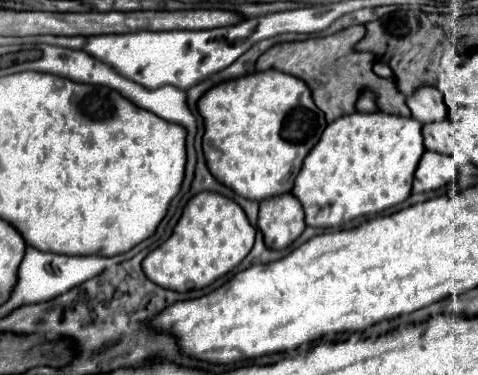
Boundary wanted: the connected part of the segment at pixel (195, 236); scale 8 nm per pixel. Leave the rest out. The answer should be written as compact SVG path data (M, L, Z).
M201 192L193 196L185 206L183 216L173 230L173 236L163 246L153 250L141 262L141 266L145 276L157 286L175 292L201 290L223 274L231 272L251 252L253 242L255 228L249 224L245 212L237 202L221 194Z

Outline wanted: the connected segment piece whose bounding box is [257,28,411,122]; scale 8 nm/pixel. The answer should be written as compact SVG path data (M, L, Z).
M347 28L339 34L329 36L327 42L325 38L309 38L303 42L277 44L257 60L257 72L279 70L305 80L313 92L315 104L325 112L327 122L333 122L339 116L349 114L349 108L355 106L357 98L365 90L371 90L377 96L377 108L381 112L395 114L395 116L411 116L405 104L405 94L399 90L397 82L379 78L373 72L373 62L375 62L373 54L353 50L353 46L349 44L349 28Z

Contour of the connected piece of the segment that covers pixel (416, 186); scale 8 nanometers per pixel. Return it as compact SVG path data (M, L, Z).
M425 152L421 156L421 162L415 172L415 182L413 182L413 192L431 192L441 186L445 186L445 178L439 170L439 164L447 162L447 156L437 154L437 152Z

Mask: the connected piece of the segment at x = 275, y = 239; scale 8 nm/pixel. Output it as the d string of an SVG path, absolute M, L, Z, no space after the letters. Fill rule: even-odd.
M293 194L265 200L265 204L259 204L257 226L269 248L283 250L291 246L305 230L301 202Z

